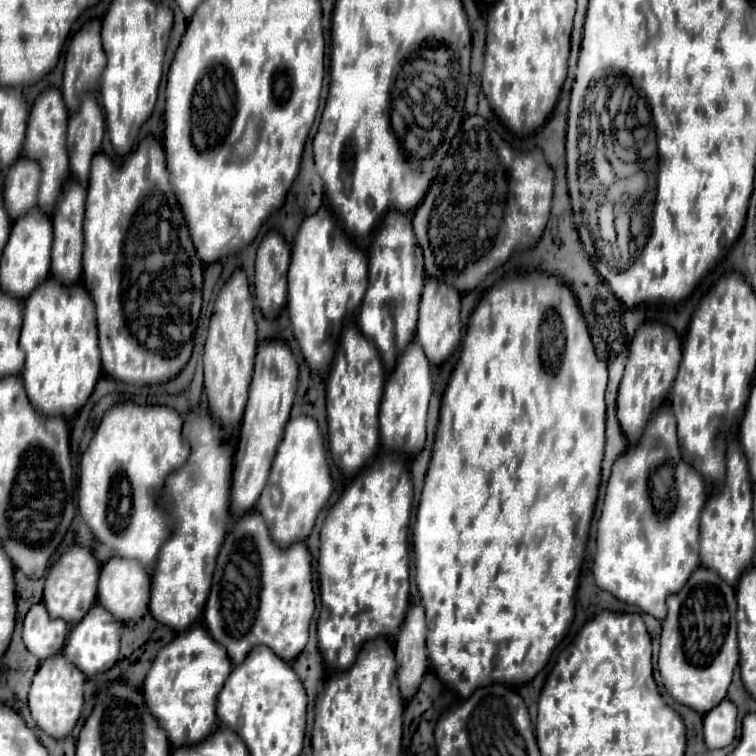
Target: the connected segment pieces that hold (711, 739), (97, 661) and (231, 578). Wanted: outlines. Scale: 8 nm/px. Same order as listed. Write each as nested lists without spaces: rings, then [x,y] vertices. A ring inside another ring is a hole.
[[[723,700],[707,718],[703,718],[703,740],[709,750],[725,748],[737,734],[737,708],[733,702]]]
[[[95,604],[91,608],[91,614],[87,614],[87,618],[83,618],[83,622],[79,622],[79,626],[75,626],[75,630],[69,632],[63,656],[69,660],[69,664],[79,668],[87,678],[93,678],[97,674],[111,670],[119,660],[119,636],[121,626],[111,618],[111,614],[107,614],[107,610],[103,610],[103,606]]]
[[[259,512],[245,514],[227,532],[213,576],[211,594],[205,606],[205,628],[237,666],[259,646],[269,646],[281,660],[293,662],[307,644],[309,620],[315,612],[311,584],[311,558],[305,542],[279,550]]]

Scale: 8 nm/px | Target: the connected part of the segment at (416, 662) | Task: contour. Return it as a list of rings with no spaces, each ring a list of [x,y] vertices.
[[[411,606],[405,618],[405,624],[395,642],[395,660],[397,660],[397,680],[403,702],[409,702],[429,670],[427,652],[425,652],[425,614],[423,606]]]

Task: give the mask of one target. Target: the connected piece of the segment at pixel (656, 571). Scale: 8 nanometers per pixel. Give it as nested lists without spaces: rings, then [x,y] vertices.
[[[665,404],[655,418],[651,418],[651,426],[647,426],[643,442],[639,442],[639,446],[629,446],[627,454],[623,454],[623,458],[613,466],[603,514],[597,526],[597,552],[593,564],[595,584],[601,590],[611,592],[617,600],[637,606],[641,612],[647,612],[657,620],[665,620],[665,598],[669,594],[677,594],[699,566],[699,516],[705,500],[705,480],[697,470],[691,470],[691,466],[683,462],[675,434],[675,416]]]

